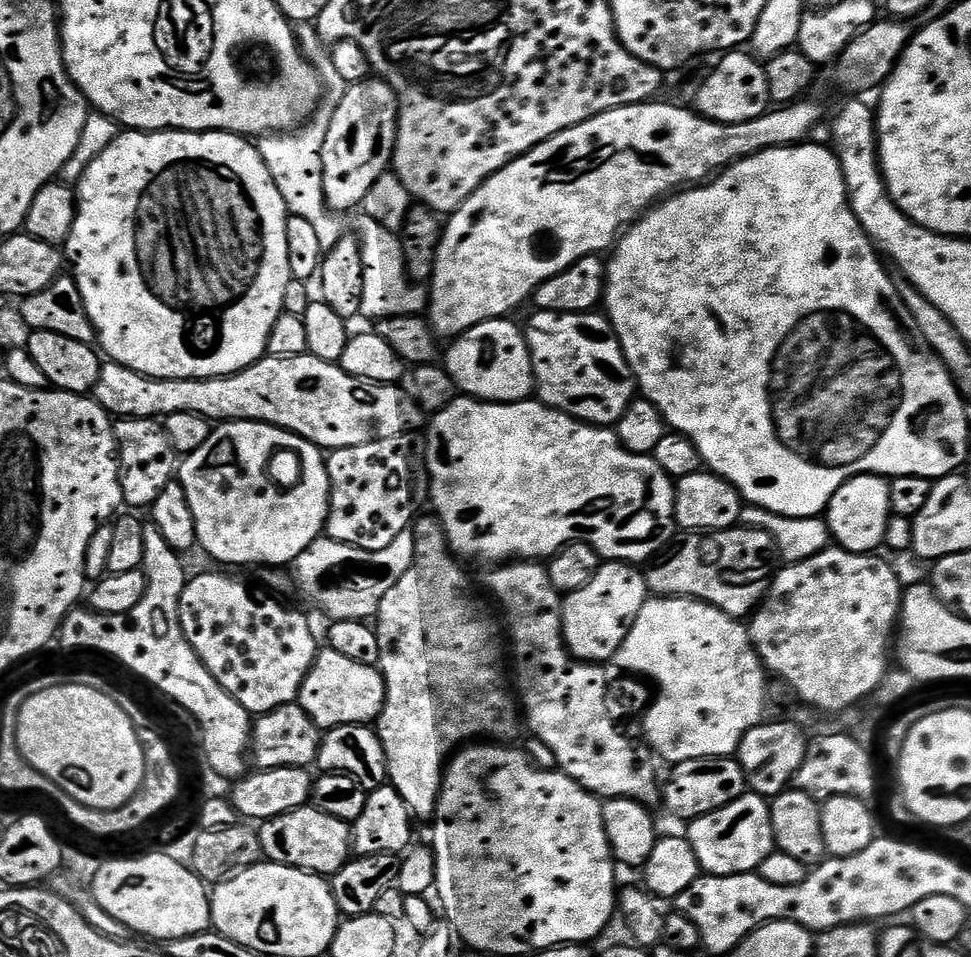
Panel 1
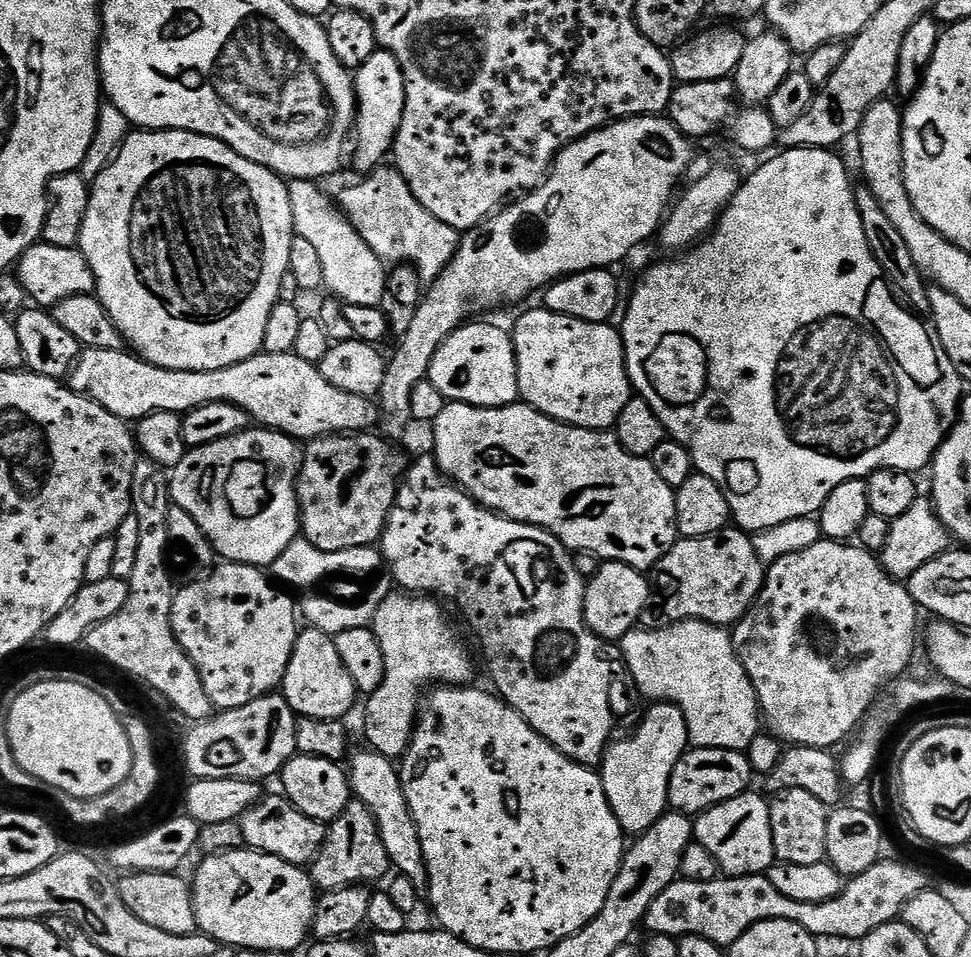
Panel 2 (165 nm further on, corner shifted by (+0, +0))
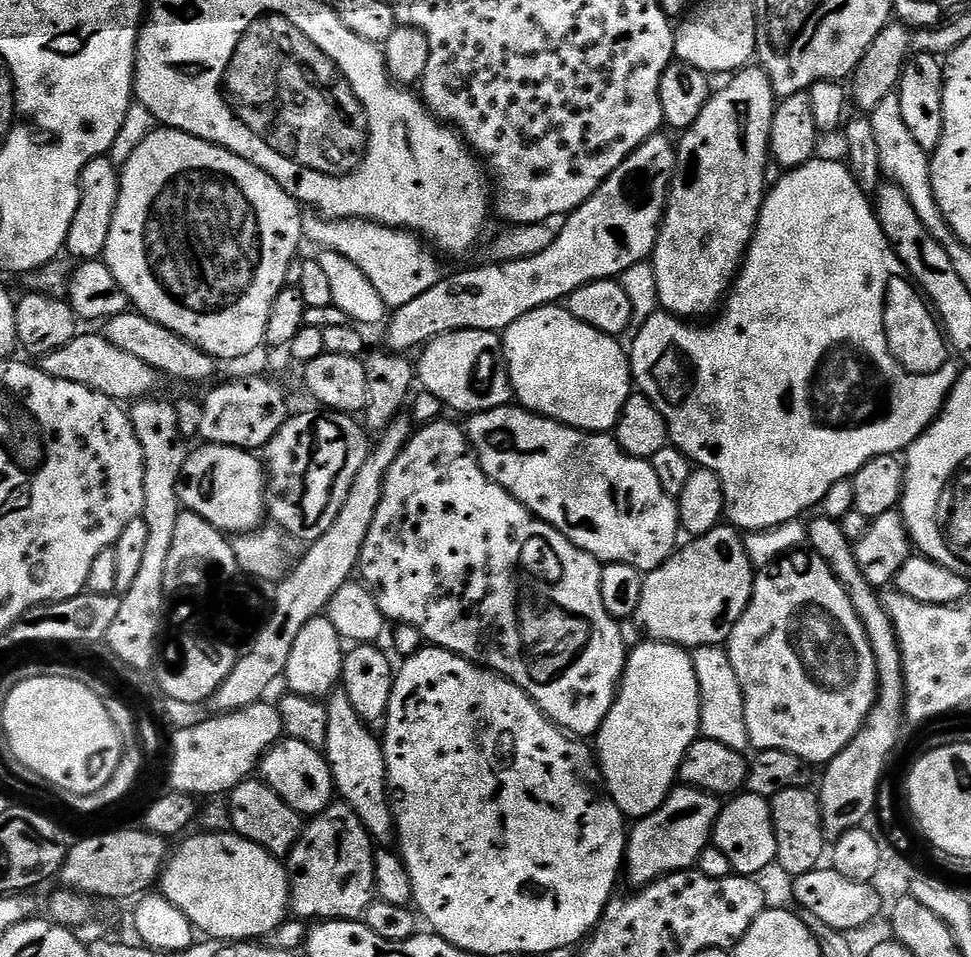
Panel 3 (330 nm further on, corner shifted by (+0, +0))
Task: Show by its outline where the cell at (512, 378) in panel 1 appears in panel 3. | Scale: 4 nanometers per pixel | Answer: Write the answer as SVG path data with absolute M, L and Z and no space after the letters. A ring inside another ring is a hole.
M449 332L430 341L419 356L418 380L423 391L434 394L451 411L453 408L456 412L467 414L489 412L505 407L513 399L502 340L497 333Z

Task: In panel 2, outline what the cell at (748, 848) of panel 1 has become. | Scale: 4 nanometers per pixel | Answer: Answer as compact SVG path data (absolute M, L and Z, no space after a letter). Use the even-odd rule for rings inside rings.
M749 790L738 798L730 798L730 802L701 812L694 820L695 843L706 846L714 854L714 862L718 862L721 873L728 878L767 873L776 860L774 834L770 834L769 801L754 793Z

